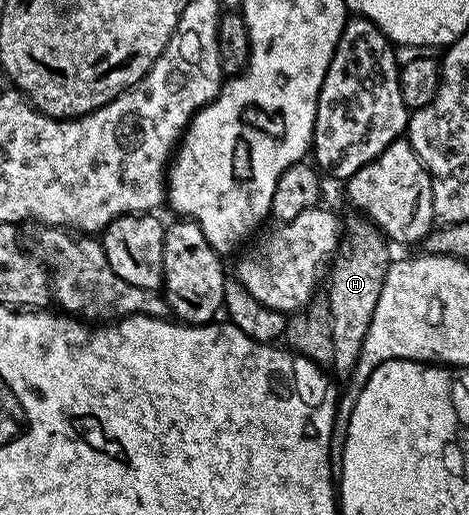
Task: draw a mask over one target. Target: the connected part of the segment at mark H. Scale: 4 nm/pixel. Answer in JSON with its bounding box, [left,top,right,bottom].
[328,220,392,378]

